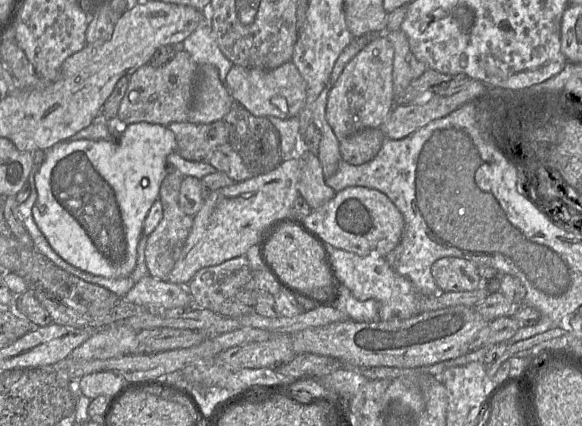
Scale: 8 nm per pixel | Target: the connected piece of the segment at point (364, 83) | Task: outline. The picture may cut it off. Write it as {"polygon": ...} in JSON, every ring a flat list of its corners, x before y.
{"polygon":[[379,33,345,66,332,86,326,104,326,120,339,141,367,128,379,128,394,106,394,50,390,40]]}

